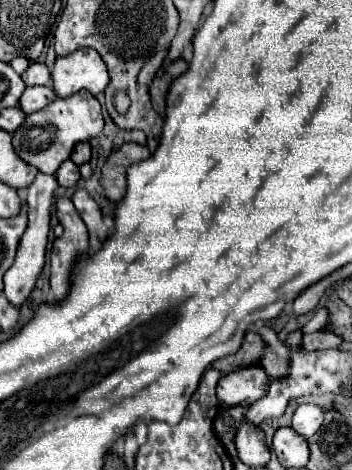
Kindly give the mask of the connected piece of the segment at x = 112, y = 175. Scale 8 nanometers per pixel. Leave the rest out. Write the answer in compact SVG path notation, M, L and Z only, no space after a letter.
M125 142L119 148L115 148L101 168L101 180L99 182L103 186L105 198L111 202L119 202L125 196L127 166L135 164L139 160L145 160L149 156L151 156L151 152L147 150L147 146L133 144L133 142Z

